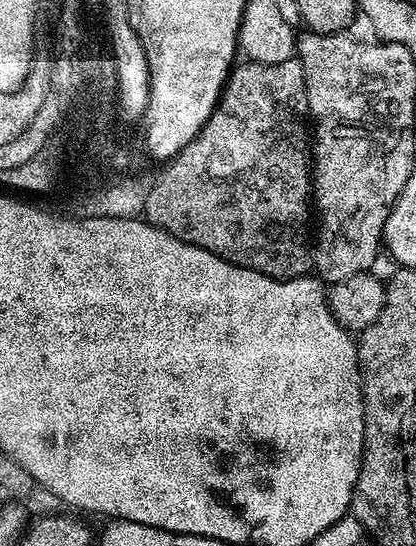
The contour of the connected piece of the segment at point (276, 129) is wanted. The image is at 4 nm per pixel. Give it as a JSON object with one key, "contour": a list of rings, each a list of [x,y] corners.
{"contour":[[[297,57],[284,60],[280,64],[260,64],[259,62],[243,61],[243,66],[235,65],[231,69],[222,96],[218,100],[210,119],[194,139],[165,163],[166,166],[156,174],[151,192],[148,194],[145,221],[151,226],[159,226],[164,232],[176,236],[181,242],[192,244],[196,248],[204,248],[240,268],[248,268],[252,272],[260,272],[269,278],[285,280],[309,275],[312,270],[312,250],[306,246],[306,225],[312,222],[312,158],[308,153],[308,126],[302,123],[302,117],[307,117],[306,85],[302,75],[302,66]]]}

